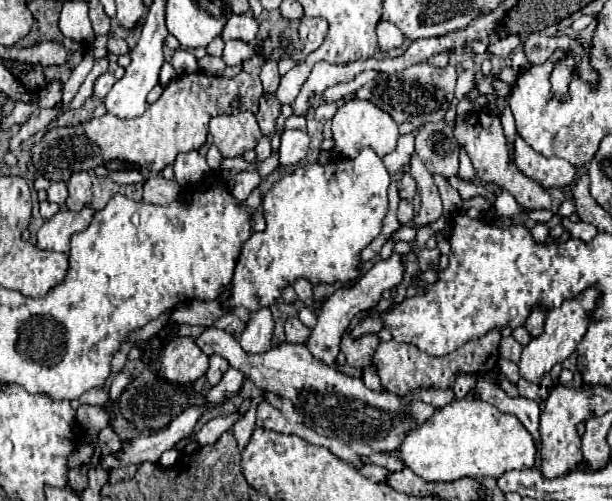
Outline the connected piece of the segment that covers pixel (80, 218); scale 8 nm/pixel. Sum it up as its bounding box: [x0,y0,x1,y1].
[36,208,94,252]

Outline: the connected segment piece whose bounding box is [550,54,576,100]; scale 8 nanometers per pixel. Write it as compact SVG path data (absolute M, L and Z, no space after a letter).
M566 54L566 60L558 62L552 70L552 76L550 76L552 90L554 90L556 98L560 98L560 100L568 98L568 84L570 84L570 78L572 78L572 68L576 68L574 56Z

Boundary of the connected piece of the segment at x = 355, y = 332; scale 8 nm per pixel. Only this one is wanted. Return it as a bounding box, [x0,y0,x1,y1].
[351,317,383,339]

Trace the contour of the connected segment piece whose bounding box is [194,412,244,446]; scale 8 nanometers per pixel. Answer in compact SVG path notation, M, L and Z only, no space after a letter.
M234 412L234 414L230 414L230 416L214 418L214 420L210 420L210 422L206 422L206 424L202 426L202 430L194 436L194 440L196 440L200 446L206 446L206 444L214 444L214 442L218 442L218 438L220 438L226 430L230 430L230 428L232 428L242 416L244 416L244 414Z

